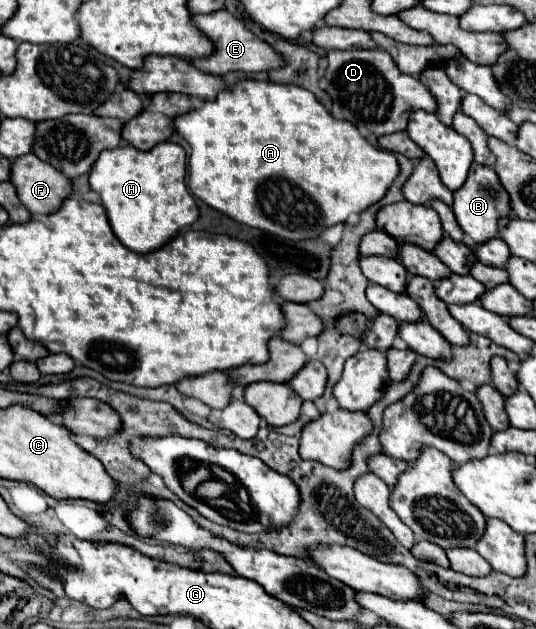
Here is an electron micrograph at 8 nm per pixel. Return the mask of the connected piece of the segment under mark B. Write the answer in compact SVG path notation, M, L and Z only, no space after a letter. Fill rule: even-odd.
M472 162L472 168L468 170L468 180L462 184L462 188L458 188L454 192L452 210L454 210L454 216L460 224L460 228L466 232L466 236L470 240L474 240L476 244L482 244L498 234L496 220L500 216L510 214L510 198L508 198L506 190L502 188L502 184L492 168Z

